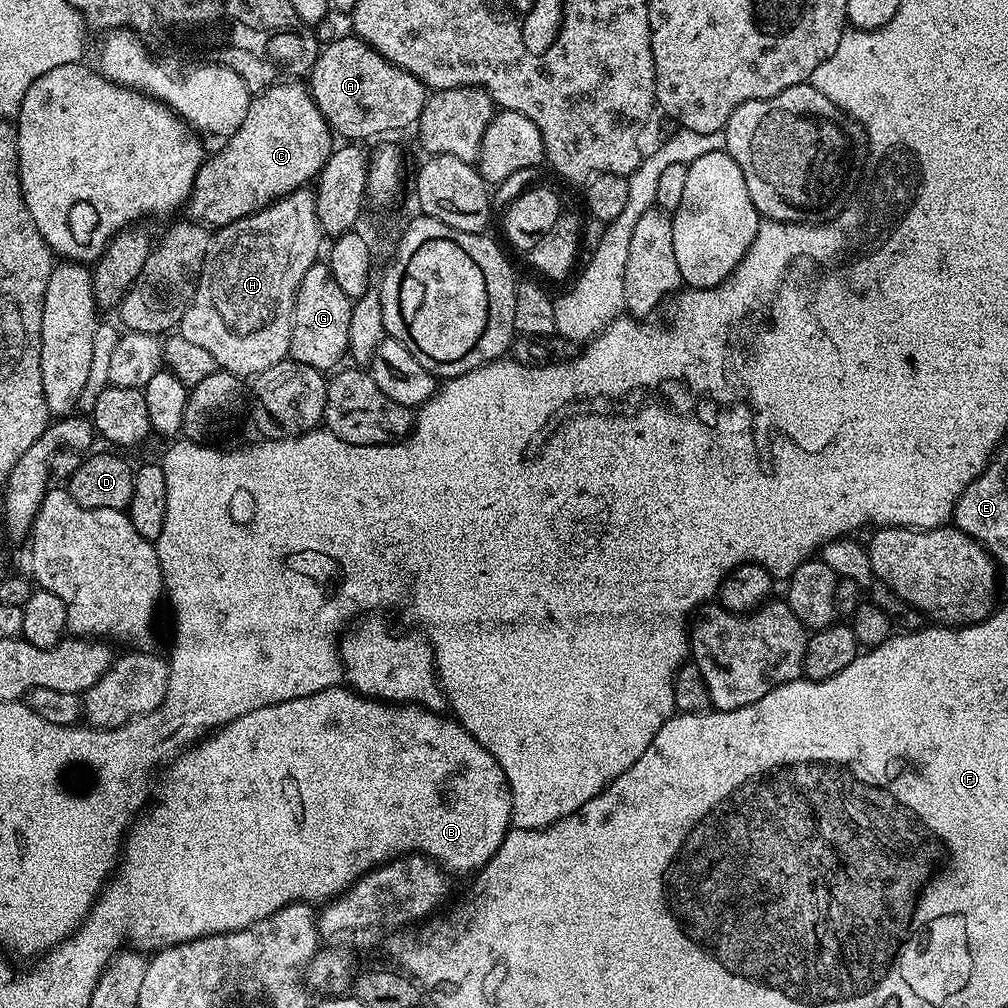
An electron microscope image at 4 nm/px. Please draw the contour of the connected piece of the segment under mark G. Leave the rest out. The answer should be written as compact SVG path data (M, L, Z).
M327 263L312 264L296 291L288 356L306 366L314 366L322 373L327 373L328 368L335 369L335 364L348 352L353 303L338 287L338 282L334 282L334 274L330 274Z

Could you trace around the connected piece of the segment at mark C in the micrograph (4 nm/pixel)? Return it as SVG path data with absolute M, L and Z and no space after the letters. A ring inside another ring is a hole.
M281 82L265 88L251 99L244 122L233 135L227 137L222 150L215 157L209 155L200 165L184 207L185 213L189 214L187 217L195 223L221 228L268 208L275 200L305 187L309 183L307 180L315 181L319 177L334 150L332 140L332 129L303 83Z

